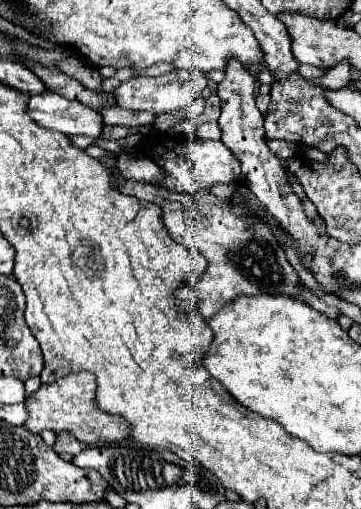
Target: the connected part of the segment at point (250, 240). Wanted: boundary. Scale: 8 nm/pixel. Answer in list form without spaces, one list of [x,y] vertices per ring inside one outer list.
[[[126,181],[116,189],[124,195],[138,195],[138,199],[156,203],[162,209],[162,221],[166,225],[166,231],[170,231],[170,237],[206,257],[206,271],[200,277],[178,287],[178,293],[174,293],[174,303],[178,303],[182,311],[190,311],[192,315],[202,315],[208,319],[240,295],[276,293],[298,297],[298,277],[286,261],[284,251],[278,247],[278,243],[268,243],[266,239],[252,237],[250,231],[246,231],[246,225],[250,223],[234,215],[230,203],[220,201],[210,193],[198,193],[196,197],[174,195],[142,181]]]

